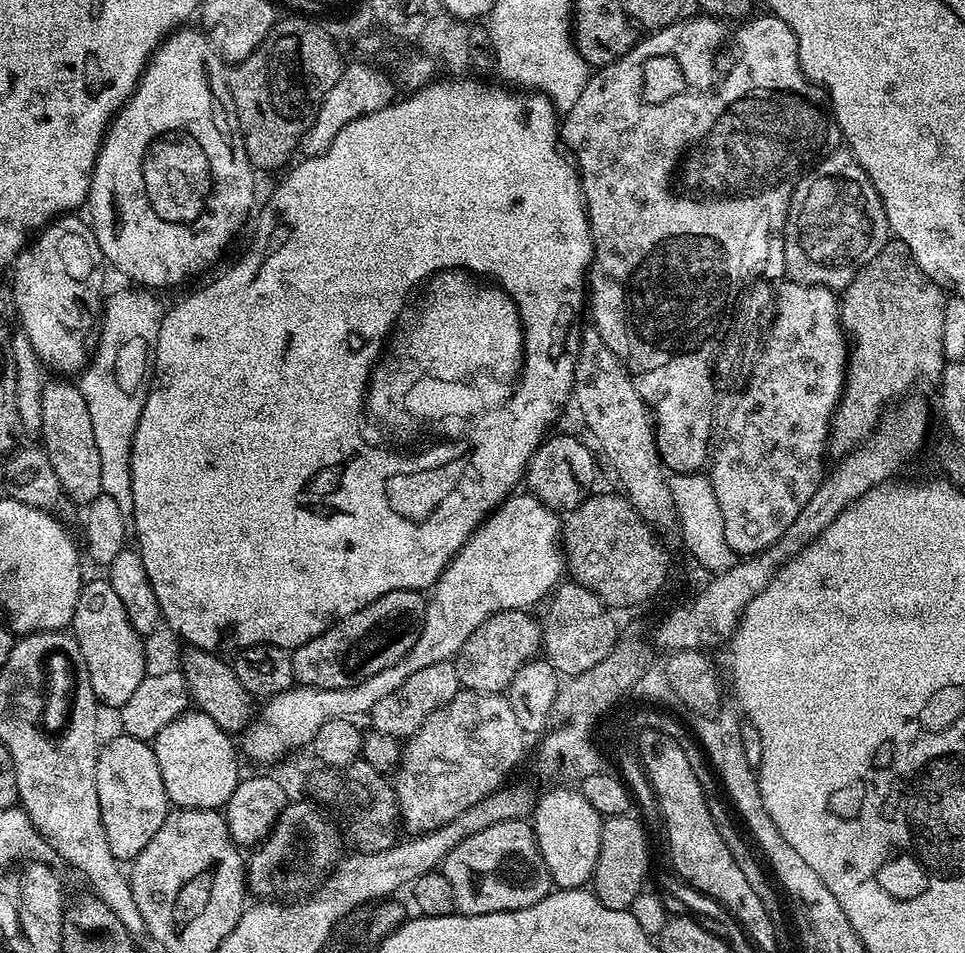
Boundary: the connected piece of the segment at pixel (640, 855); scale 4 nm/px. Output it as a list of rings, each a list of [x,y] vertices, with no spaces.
[[[632,814],[622,816],[609,816],[602,823],[602,842],[598,850],[598,862],[590,881],[591,891],[610,910],[628,910],[634,902],[634,898],[640,892],[645,891],[644,879],[648,876],[648,836],[644,828],[632,817]]]

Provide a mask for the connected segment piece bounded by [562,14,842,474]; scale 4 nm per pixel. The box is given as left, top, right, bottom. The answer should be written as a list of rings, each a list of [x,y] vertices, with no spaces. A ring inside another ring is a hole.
[[[756,14],[751,17],[752,21],[756,26],[756,44],[754,44],[754,68],[756,68],[756,104],[750,104],[750,112],[752,116],[742,116],[740,120],[734,120],[732,126],[724,126],[724,128],[732,128],[732,130],[726,130],[726,140],[724,140],[724,146],[692,146],[696,142],[704,142],[708,134],[704,134],[710,124],[716,120],[716,118],[704,118],[702,114],[698,114],[698,70],[690,70],[688,74],[688,48],[686,48],[686,54],[682,56],[682,88],[676,92],[676,100],[668,102],[666,106],[662,108],[648,108],[640,102],[640,98],[636,96],[634,88],[632,86],[626,86],[626,66],[628,68],[638,68],[638,62],[644,60],[644,56],[650,56],[654,52],[660,52],[660,50],[670,50],[670,29],[668,27],[661,28],[659,30],[653,31],[651,34],[645,35],[648,36],[641,39],[637,42],[634,47],[632,47],[629,52],[624,55],[624,62],[622,66],[613,66],[610,64],[610,70],[601,68],[599,70],[593,71],[589,75],[586,86],[582,90],[582,95],[578,98],[578,102],[574,103],[574,106],[570,108],[567,114],[563,117],[562,120],[562,144],[565,149],[570,153],[571,159],[574,161],[579,173],[580,179],[584,182],[584,197],[588,203],[588,221],[590,222],[590,230],[592,231],[592,267],[588,269],[588,275],[586,277],[587,287],[590,289],[590,316],[592,312],[591,323],[596,329],[596,333],[602,338],[602,342],[606,342],[606,346],[615,354],[615,356],[620,359],[620,363],[624,365],[628,370],[628,375],[632,378],[632,384],[638,390],[638,394],[644,400],[645,404],[648,405],[651,415],[654,417],[654,431],[656,433],[656,445],[660,451],[660,459],[664,461],[665,469],[672,474],[696,474],[705,467],[704,465],[704,436],[708,436],[708,408],[712,408],[712,388],[708,388],[708,352],[700,352],[700,340],[708,340],[708,336],[712,336],[712,332],[716,332],[716,324],[720,324],[720,320],[724,320],[724,316],[728,316],[728,304],[732,304],[732,296],[736,296],[736,288],[740,288],[740,280],[744,280],[744,276],[752,276],[752,272],[756,272],[756,268],[761,268],[761,266],[766,266],[770,262],[770,257],[768,256],[772,252],[772,235],[783,233],[784,223],[788,221],[788,207],[790,206],[790,198],[792,197],[792,191],[796,188],[796,183],[801,180],[804,176],[804,173],[808,171],[809,168],[820,163],[821,160],[826,156],[832,155],[833,152],[837,151],[841,147],[842,137],[840,134],[840,128],[836,124],[836,118],[832,114],[832,105],[826,95],[825,89],[823,87],[817,86],[812,83],[811,80],[805,76],[804,71],[800,68],[800,59],[798,58],[798,42],[796,41],[796,35],[794,30],[790,30],[790,26],[786,26],[786,22],[782,22],[782,18],[771,14]],[[678,150],[686,152],[688,156],[692,158],[676,158]]]

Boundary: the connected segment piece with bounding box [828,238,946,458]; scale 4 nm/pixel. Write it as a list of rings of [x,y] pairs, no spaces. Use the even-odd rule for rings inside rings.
[[[895,238],[889,239],[888,243],[884,244],[882,246],[882,250],[878,250],[878,254],[874,254],[874,258],[870,258],[870,262],[866,262],[866,266],[862,266],[858,270],[858,274],[854,274],[854,278],[852,281],[847,284],[842,289],[842,299],[840,300],[840,327],[844,329],[847,339],[850,341],[850,347],[848,350],[848,366],[844,373],[844,395],[840,398],[840,404],[838,407],[836,407],[836,413],[832,415],[832,431],[828,434],[828,452],[831,453],[831,455],[834,454],[833,457],[839,458],[841,456],[847,456],[849,452],[852,451],[853,448],[856,447],[857,444],[865,441],[868,439],[868,437],[872,434],[873,430],[875,429],[876,425],[880,423],[882,419],[882,413],[885,411],[886,406],[891,405],[893,401],[892,399],[895,398],[895,396],[903,397],[905,394],[903,392],[908,392],[911,390],[912,387],[915,386],[916,383],[919,382],[919,380],[932,380],[932,382],[939,381],[940,375],[942,374],[942,370],[945,366],[945,359],[944,359],[944,351],[942,350],[942,318],[944,317],[944,306],[946,303],[946,292],[945,289],[941,288],[940,285],[935,284],[935,282],[932,281],[928,275],[921,270],[921,268],[918,266],[918,262],[914,258],[914,254],[910,254],[910,250],[908,247],[906,247],[905,244],[903,244],[900,240],[897,240]]]

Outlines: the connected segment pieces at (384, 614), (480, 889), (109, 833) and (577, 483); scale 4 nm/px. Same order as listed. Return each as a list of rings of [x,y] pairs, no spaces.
[[[419,591],[380,596],[370,606],[336,621],[321,636],[299,644],[291,653],[295,679],[309,688],[355,688],[378,670],[394,666],[412,649],[422,634],[425,607]]]
[[[524,818],[498,822],[494,826],[486,826],[486,830],[478,830],[478,834],[470,834],[470,838],[458,842],[458,846],[446,854],[442,871],[454,889],[456,912],[461,916],[522,910],[526,906],[534,906],[534,902],[542,902],[542,898],[546,898],[554,888],[550,870],[546,870],[546,862],[542,862],[542,854],[536,845],[532,825]]]
[[[116,734],[96,755],[96,769],[100,821],[106,830],[106,842],[110,842],[110,854],[114,854],[117,862],[131,862],[146,850],[146,842],[158,834],[158,826],[166,822],[170,811],[158,758],[149,741]]]
[[[549,435],[544,443],[536,447],[536,453],[528,461],[527,491],[539,498],[553,512],[567,513],[577,508],[585,494],[593,491],[592,467],[595,464],[591,450],[582,441],[575,440],[572,436]]]

